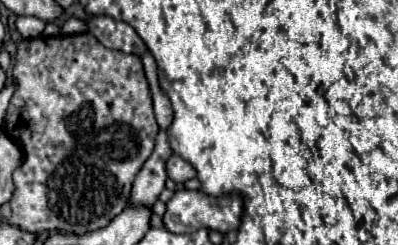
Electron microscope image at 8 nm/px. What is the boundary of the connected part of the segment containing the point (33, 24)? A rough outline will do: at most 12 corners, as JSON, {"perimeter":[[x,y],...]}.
{"perimeter":[[18,17],[16,29],[24,37],[38,37],[44,21],[36,17]]}

